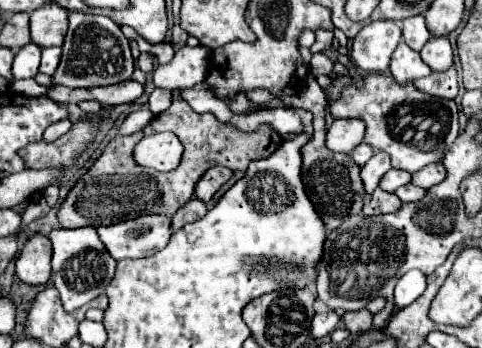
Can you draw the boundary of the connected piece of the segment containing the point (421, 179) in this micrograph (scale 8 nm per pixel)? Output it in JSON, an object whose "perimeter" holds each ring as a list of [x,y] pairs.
{"perimeter":[[[438,161],[438,163],[430,163],[430,165],[426,165],[422,171],[414,173],[414,175],[412,175],[412,183],[418,185],[418,187],[422,187],[422,189],[430,189],[430,187],[434,187],[436,183],[444,181],[444,177],[446,177],[446,169],[444,169],[444,165]]]}

